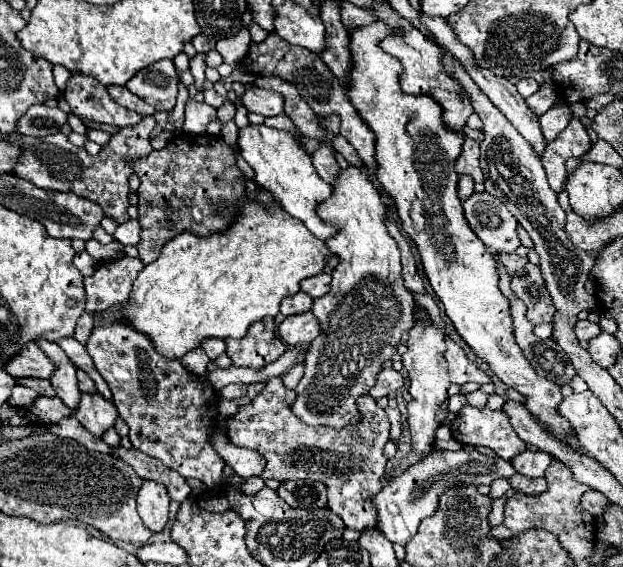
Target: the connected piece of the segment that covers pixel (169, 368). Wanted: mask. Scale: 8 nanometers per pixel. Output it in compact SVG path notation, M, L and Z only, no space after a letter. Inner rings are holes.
M121 320L105 328L95 328L87 342L87 352L113 392L119 416L129 426L133 448L161 460L183 478L197 478L211 487L221 482L225 462L211 446L219 394L211 382L185 370L179 360L157 356L153 344L127 324L121 324Z

